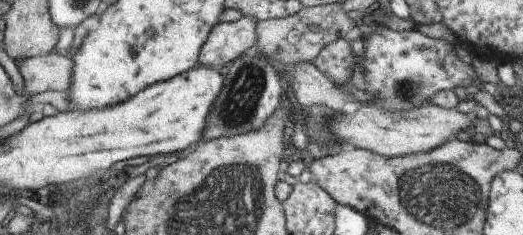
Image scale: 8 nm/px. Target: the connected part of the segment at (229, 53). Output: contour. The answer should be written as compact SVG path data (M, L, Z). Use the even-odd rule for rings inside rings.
M241 16L229 23L218 23L202 47L200 64L219 69L254 51L258 40L257 22L252 17Z

